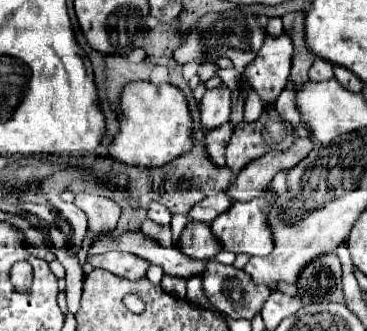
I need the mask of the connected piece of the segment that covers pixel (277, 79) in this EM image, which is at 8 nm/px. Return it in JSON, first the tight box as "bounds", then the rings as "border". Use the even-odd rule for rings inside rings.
{"bounds":[242,34,292,106],"border":[[[282,34],[278,38],[266,38],[260,52],[256,54],[256,58],[244,68],[244,84],[242,90],[254,90],[264,106],[272,106],[276,102],[276,98],[280,96],[282,88],[286,88],[288,84],[288,76],[290,76],[290,66],[292,66],[292,40]]]}

